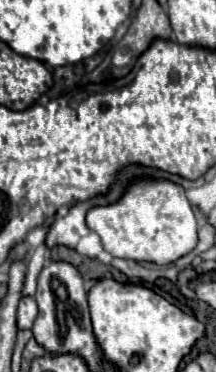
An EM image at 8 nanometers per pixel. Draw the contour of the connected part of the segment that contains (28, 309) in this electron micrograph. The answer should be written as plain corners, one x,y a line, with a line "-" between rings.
23,297
19,301
19,307
17,307
17,329
23,331
23,329
31,329
35,319
37,319
37,303
33,297

